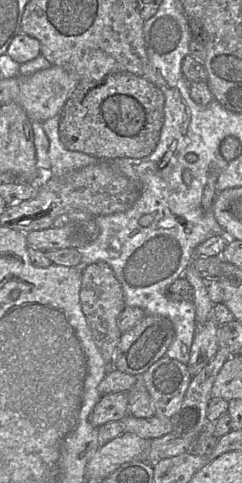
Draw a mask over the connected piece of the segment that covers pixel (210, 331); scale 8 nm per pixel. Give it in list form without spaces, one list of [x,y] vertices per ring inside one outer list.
[[[214,318],[196,325],[187,364],[192,377],[196,376],[217,353],[219,349],[217,341],[218,326]]]

